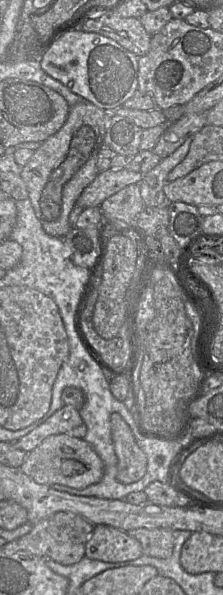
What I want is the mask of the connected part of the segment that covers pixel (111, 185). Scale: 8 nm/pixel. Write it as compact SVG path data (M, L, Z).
M127 168L109 169L97 174L96 178L83 190L76 204L83 207L99 207L111 195L127 185L139 183L145 174Z

